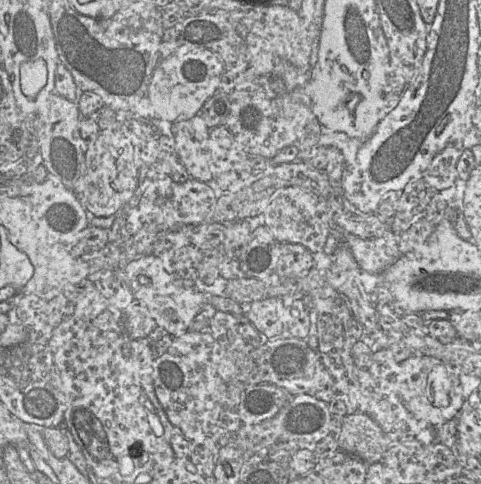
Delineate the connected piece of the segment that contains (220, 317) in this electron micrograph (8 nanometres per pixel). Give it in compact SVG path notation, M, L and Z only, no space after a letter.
M217 311L210 320L208 330L188 331L173 338L171 346L153 361L155 394L169 421L179 428L190 441L213 436L221 412L226 409L228 383L272 384L290 395L309 394L329 403L337 394L335 382L324 367L319 353L309 347L305 339L278 337L265 340L245 315Z

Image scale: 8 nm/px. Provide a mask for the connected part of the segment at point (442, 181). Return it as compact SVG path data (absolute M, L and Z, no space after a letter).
M452 142L436 154L423 179L436 191L449 191L457 180L457 161L464 150L462 142Z

